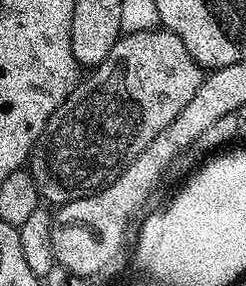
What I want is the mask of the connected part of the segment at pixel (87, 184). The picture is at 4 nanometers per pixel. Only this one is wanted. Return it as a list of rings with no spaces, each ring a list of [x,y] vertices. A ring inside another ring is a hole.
[[[163,27],[125,32],[116,40],[103,63],[89,73],[92,74],[85,81],[83,78],[54,115],[50,115],[32,149],[30,168],[34,183],[41,198],[52,207],[86,197],[113,181],[130,162],[142,155],[142,151],[146,151],[150,139],[154,139],[162,127],[174,123],[174,115],[194,99],[194,91],[198,91],[206,76],[205,70],[186,49],[186,43]]]

